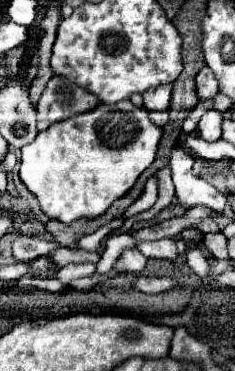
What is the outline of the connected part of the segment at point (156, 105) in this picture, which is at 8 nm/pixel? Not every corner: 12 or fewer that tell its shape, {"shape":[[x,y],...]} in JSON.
{"shape":[[171,84],[143,92],[147,110],[167,110],[171,102]]}

